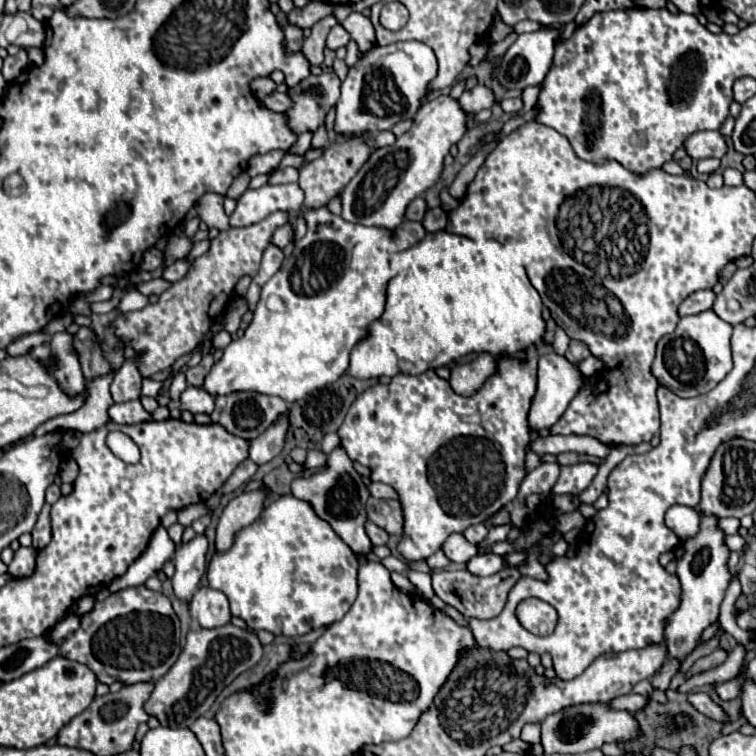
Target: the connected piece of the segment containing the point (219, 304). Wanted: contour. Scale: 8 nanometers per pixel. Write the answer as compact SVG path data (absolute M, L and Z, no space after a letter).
M273 212L257 224L221 230L219 236L211 240L209 250L191 262L187 276L173 282L155 304L119 314L111 322L115 336L123 342L123 346L131 346L135 350L137 370L143 378L167 370L177 358L191 354L199 346L213 322L227 310L237 280L241 276L253 278L257 274L263 250L271 244L273 232L289 222L289 216L291 212Z

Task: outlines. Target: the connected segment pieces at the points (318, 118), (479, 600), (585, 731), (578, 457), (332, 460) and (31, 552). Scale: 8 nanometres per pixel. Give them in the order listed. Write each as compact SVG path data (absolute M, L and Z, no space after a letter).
M334 73L310 75L297 86L289 88L287 94L293 100L293 106L285 110L287 126L291 132L317 132L323 124L327 112L339 100L341 80Z
M505 566L503 570L499 570L493 576L481 578L471 574L469 570L443 570L443 572L433 572L433 590L435 594L449 606L453 606L455 610L459 610L465 618L479 618L479 620L489 620L501 614L505 602L507 602L507 594L509 590L517 584L517 580L523 576L517 568Z
M595 702L595 704L577 704L577 706L569 706L563 708L555 714L549 714L543 722L541 722L541 746L545 754L583 754L587 750L593 748L601 748L605 742L619 742L621 740L621 722L635 722L635 728L639 730L637 720L633 718L631 712L627 710L613 710L609 704L603 702Z
M565 452L565 454L557 456L557 462L563 464L563 466L567 466L567 464L579 464L579 462L591 462L595 466L599 466L603 462L603 458L589 456L589 454L579 454L579 452Z
M341 446L329 454L329 462L323 472L309 474L309 476L297 476L291 484L291 494L295 498L307 500L313 506L313 510L317 512L317 516L327 520L331 524L331 528L337 532L337 536L355 554L365 554L371 550L371 540L365 534L365 522L367 522L365 502L369 498L369 492L367 492L363 478L355 472L349 456L343 452Z
M21 546L19 550L15 550L13 560L7 566L7 574L15 576L15 578L31 576L31 572L35 570L35 556L37 556L37 550L33 546L29 546L29 548Z

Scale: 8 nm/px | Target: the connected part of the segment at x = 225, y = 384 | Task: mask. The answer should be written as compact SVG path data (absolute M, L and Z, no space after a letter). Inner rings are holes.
M327 208L309 210L303 218L307 222L307 234L295 242L291 258L285 258L279 272L261 288L261 300L253 310L253 320L245 328L243 338L239 336L233 340L203 378L201 388L211 396L259 392L279 396L285 402L297 402L313 390L339 380L349 366L351 348L363 338L363 332L367 332L367 324L383 314L385 286L391 278L389 256L411 248L425 236L423 224L411 220L405 220L395 232L387 232L383 228L351 224L341 216L331 214ZM273 298L279 300L281 308L271 306Z

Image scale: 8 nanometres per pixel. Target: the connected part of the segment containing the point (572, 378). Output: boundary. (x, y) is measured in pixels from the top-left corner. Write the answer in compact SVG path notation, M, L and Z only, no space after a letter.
M551 346L543 348L539 356L539 368L537 368L537 394L531 402L531 412L529 412L529 424L535 430L551 428L567 410L569 402L577 396L577 392L587 384L587 378L579 372L579 366L569 362L565 356L555 354Z

